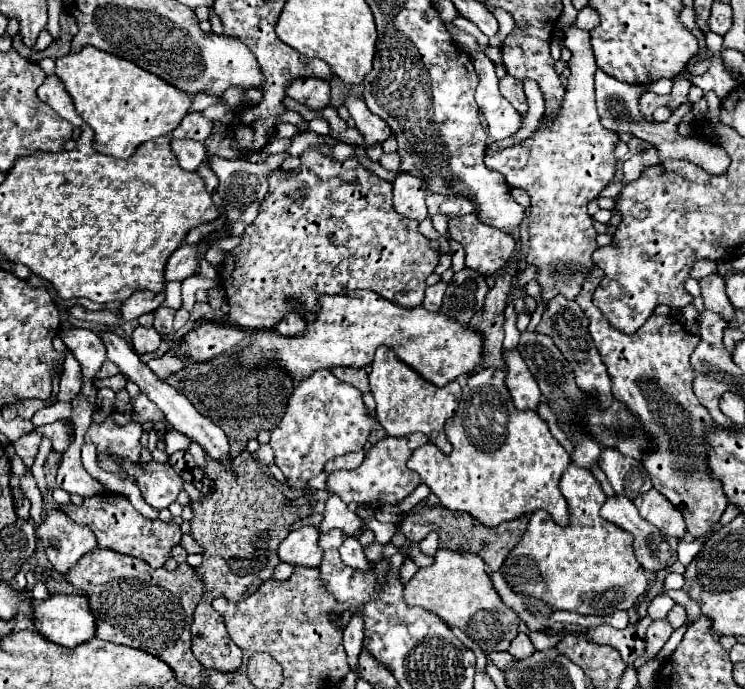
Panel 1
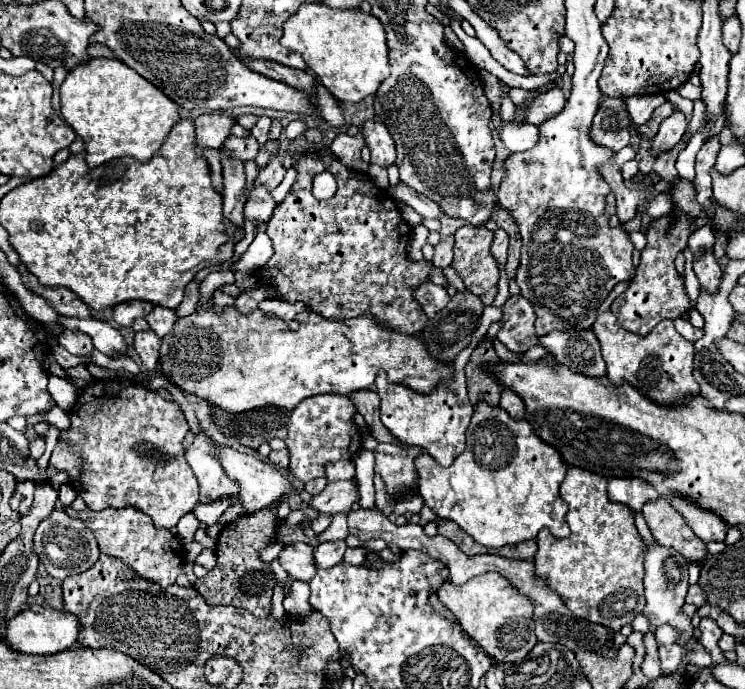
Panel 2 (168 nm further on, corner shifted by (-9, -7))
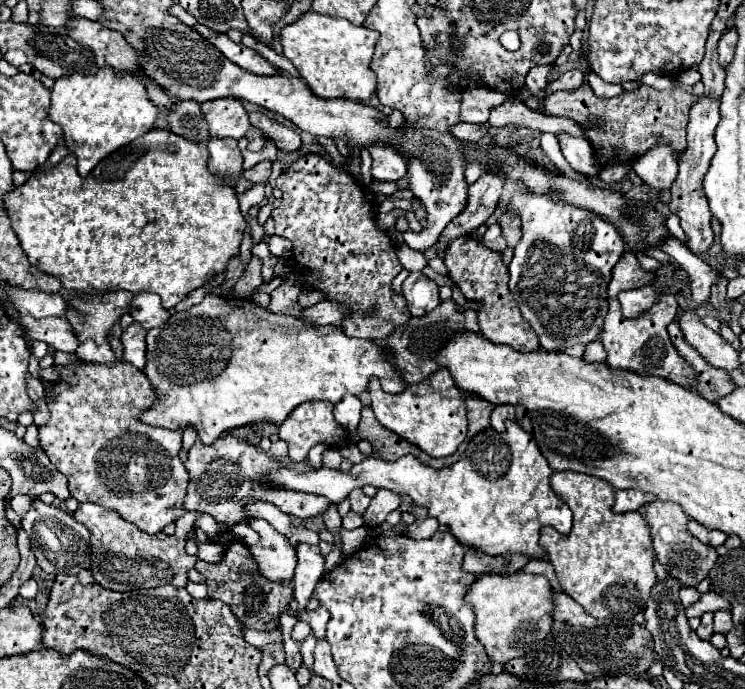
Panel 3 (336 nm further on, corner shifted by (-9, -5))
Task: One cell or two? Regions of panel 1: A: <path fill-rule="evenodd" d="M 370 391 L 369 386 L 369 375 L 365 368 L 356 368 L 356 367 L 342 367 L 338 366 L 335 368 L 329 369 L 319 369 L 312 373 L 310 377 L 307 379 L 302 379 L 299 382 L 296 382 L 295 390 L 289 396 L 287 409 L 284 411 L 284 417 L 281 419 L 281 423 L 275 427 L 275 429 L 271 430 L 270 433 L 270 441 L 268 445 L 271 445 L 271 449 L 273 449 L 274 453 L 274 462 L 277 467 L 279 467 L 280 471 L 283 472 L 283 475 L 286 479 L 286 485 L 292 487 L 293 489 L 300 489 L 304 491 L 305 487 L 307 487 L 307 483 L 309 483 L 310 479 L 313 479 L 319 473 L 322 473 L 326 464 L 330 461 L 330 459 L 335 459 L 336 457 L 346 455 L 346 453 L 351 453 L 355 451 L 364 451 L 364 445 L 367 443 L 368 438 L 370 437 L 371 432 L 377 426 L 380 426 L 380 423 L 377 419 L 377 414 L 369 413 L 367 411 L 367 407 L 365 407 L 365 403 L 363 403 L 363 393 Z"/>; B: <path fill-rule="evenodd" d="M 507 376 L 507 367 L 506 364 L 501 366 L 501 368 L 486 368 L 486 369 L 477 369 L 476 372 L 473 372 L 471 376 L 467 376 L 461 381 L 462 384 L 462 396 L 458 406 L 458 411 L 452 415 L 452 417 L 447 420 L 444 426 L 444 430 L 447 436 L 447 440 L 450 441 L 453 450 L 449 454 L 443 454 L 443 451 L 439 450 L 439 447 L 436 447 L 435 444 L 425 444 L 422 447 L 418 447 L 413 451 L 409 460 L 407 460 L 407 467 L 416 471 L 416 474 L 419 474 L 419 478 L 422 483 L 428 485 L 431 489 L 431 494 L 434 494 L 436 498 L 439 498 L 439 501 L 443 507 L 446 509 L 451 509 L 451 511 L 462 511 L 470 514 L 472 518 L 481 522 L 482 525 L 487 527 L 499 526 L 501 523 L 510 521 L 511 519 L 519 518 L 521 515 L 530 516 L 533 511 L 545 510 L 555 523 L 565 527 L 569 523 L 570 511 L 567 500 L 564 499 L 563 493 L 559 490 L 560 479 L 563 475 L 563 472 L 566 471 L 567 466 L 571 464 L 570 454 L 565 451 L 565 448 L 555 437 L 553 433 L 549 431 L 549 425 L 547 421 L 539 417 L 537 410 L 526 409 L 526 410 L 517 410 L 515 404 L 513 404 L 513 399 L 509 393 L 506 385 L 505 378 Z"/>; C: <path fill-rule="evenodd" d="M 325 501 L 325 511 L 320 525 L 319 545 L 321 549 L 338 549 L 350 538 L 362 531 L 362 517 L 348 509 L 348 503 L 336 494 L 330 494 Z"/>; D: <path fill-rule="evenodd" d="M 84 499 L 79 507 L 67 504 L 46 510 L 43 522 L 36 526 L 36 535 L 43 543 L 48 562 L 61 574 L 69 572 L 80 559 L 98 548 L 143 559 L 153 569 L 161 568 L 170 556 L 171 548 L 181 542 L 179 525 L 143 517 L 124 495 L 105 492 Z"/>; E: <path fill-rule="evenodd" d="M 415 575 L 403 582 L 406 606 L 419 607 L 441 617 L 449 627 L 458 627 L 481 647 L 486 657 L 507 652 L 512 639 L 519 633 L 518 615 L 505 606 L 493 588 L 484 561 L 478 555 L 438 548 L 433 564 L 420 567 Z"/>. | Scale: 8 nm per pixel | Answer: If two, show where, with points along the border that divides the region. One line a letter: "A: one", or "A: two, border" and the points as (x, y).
A: two, border (329, 370), (346, 381), (363, 392)
B: one
C: two, border (321, 533), (326, 530), (341, 529), (349, 536)
D: two, border (59, 509), (79, 524), (86, 526), (94, 534), (99, 547)
E: one

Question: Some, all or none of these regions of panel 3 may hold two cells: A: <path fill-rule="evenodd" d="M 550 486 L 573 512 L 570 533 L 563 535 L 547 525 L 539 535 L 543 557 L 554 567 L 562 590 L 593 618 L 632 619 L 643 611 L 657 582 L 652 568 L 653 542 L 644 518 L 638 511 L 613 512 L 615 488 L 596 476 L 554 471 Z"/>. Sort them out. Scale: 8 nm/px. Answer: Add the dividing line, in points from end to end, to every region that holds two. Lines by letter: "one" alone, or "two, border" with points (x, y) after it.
A: one

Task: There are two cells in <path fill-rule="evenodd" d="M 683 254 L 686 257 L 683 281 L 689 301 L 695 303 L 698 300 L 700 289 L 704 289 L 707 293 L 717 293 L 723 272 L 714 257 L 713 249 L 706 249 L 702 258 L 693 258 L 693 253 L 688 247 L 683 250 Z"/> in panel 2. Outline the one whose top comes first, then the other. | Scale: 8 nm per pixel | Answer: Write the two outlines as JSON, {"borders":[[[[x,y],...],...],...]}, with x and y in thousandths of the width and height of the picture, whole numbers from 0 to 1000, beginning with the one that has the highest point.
{"borders":[[[[922,358],[917,363],[917,369],[921,373],[919,405],[917,405],[918,418],[921,419],[921,427],[923,427],[925,437],[930,437],[930,440],[933,440],[934,435],[937,435],[937,430],[940,428],[941,417],[937,408],[937,402],[934,401],[934,396],[932,396],[930,392],[930,367]]],[[[948,361],[942,374],[930,374],[929,385],[941,419],[949,425],[962,425],[970,405],[970,395],[958,373],[957,361]]]]}

